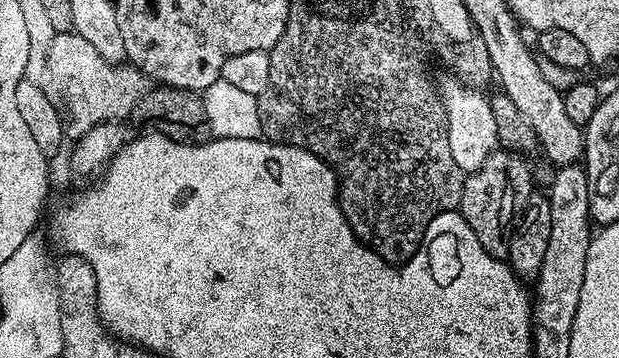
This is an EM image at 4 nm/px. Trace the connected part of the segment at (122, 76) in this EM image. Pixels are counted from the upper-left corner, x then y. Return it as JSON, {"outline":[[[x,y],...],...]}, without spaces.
{"outline":[[[57,33],[51,41],[51,49],[47,49],[43,86],[47,97],[51,97],[51,105],[55,105],[59,113],[66,140],[76,141],[100,123],[128,120],[134,105],[147,90],[147,79],[132,65],[103,61],[83,37],[75,33]]]}

